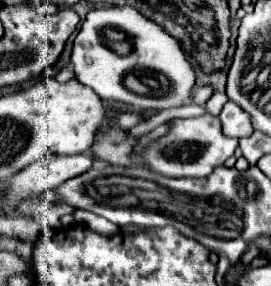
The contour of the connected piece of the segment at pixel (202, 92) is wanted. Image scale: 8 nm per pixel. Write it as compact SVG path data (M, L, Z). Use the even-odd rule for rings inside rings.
M205 85L203 87L196 87L193 90L193 95L191 97L191 102L197 105L204 105L209 100L211 95L214 93L214 88L210 85Z

